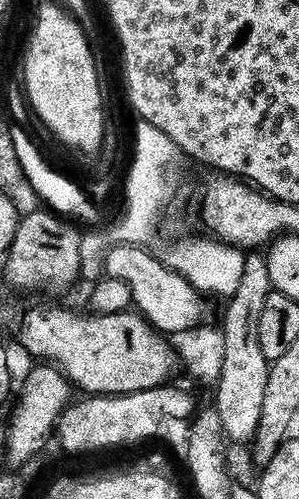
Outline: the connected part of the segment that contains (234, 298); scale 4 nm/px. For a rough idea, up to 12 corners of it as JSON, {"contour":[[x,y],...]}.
{"contour":[[246,252],[224,302],[215,408],[224,436],[249,443],[271,364],[257,316],[274,288],[264,252]]}

